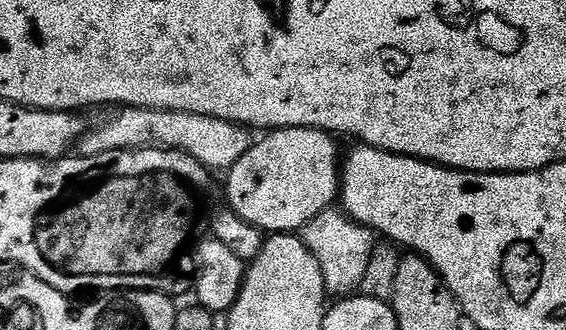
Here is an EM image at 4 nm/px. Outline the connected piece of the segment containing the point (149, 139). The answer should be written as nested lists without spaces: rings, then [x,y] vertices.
[[[125,106],[111,112],[114,112],[111,116],[104,117],[99,124],[81,133],[76,144],[81,155],[98,156],[101,152],[115,152],[125,148],[174,148],[196,158],[196,162],[211,170],[229,170],[236,162],[240,162],[240,158],[244,158],[244,154],[248,154],[252,143],[251,133],[243,125],[204,114]]]

